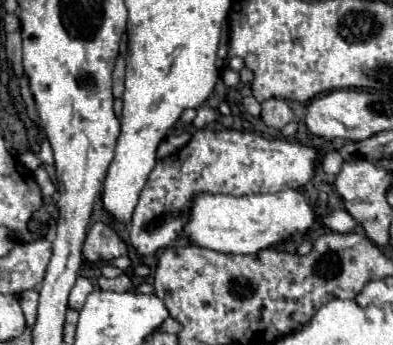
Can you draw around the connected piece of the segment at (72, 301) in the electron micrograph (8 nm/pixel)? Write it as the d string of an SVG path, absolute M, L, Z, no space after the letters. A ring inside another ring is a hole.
M79 276L75 286L71 288L71 294L69 294L69 308L73 310L81 310L83 308L83 302L87 298L87 294L93 290L91 282L85 278L85 276Z

